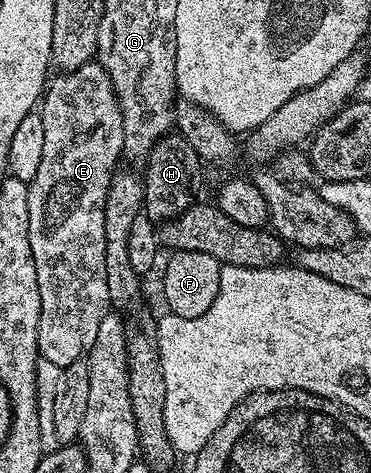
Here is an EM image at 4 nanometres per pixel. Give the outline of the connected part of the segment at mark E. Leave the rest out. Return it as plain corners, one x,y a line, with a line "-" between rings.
98,63
82,65
52,76
41,98
45,123
45,148
41,167
28,184
29,247
37,267
37,291
41,291
41,323
37,323
37,343
40,358
60,367
84,360
97,327
112,308
109,283
105,283
105,203
109,183
117,171
115,165
124,156
123,115
109,75

